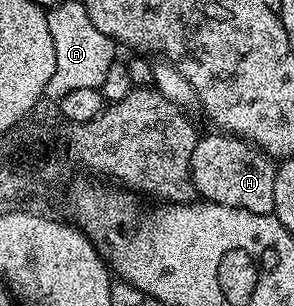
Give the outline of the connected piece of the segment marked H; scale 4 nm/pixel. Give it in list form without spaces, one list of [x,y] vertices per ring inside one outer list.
[[[231,134],[201,135],[196,142],[196,149],[190,162],[192,185],[196,187],[196,196],[209,204],[221,204],[238,210],[250,210],[250,214],[271,216],[274,210],[274,178],[277,161],[262,149],[247,140]]]

